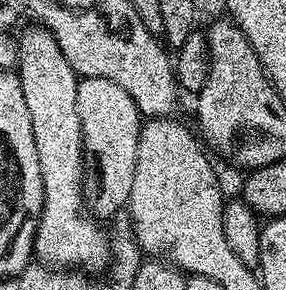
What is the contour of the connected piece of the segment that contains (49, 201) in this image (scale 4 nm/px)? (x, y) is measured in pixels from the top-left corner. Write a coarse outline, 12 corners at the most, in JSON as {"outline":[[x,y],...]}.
{"outline":[[46,28],[18,33],[17,75],[43,208],[34,259],[106,269],[83,202],[80,77]]}

